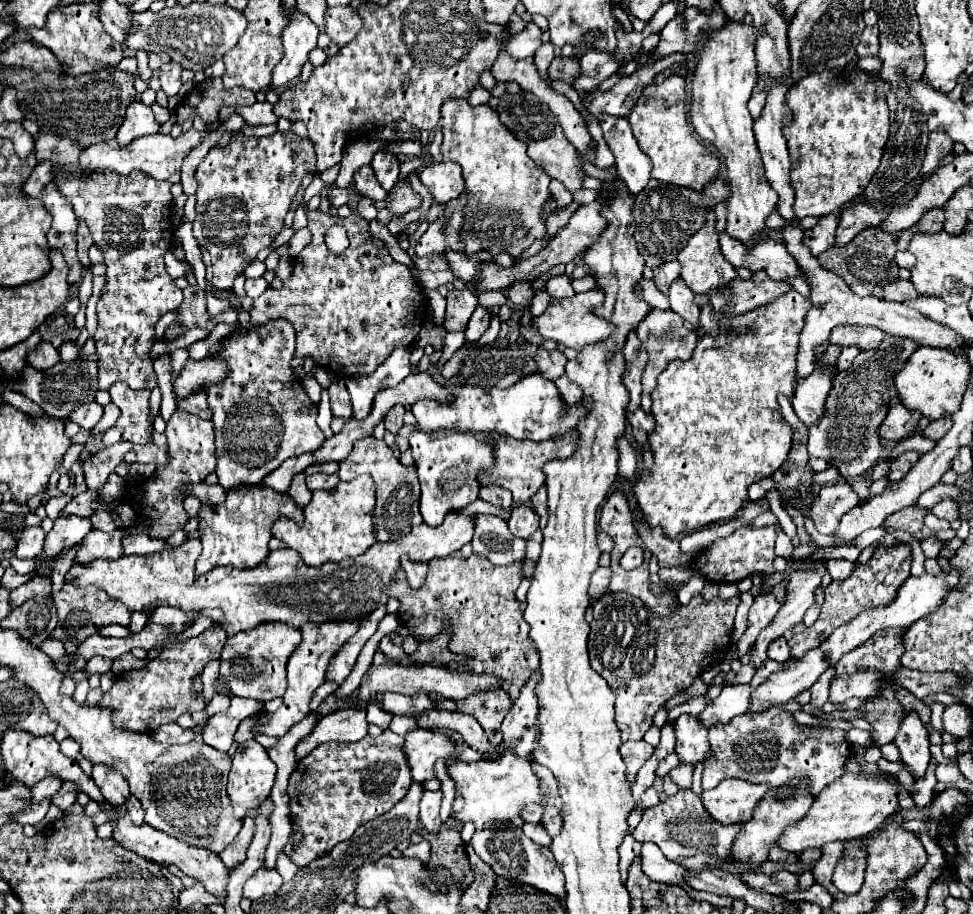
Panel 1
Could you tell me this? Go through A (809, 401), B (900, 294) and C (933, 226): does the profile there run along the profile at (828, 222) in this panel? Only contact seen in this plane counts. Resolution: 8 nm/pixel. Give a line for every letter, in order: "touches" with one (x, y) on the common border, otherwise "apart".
A: apart
B: apart
C: touches (825, 250)

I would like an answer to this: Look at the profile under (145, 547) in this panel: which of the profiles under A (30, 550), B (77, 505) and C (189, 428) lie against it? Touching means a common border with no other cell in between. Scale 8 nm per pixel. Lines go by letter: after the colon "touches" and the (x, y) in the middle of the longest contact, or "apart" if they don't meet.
A: apart
B: apart
C: touches (155, 537)

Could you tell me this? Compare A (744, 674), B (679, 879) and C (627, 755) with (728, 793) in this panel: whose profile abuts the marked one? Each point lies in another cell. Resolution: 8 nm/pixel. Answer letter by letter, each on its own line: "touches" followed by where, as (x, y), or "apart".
A: apart
B: apart
C: apart

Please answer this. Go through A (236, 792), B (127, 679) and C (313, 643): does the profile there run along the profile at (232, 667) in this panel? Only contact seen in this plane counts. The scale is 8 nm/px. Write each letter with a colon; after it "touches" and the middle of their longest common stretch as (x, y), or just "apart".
A: apart
B: touches (222, 647)
C: touches (287, 662)

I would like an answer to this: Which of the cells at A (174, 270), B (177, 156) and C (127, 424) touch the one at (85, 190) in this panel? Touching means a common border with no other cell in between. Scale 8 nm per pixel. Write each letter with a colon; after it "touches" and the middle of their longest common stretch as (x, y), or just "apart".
A: touches (165, 265)
B: touches (118, 171)
C: touches (128, 385)

